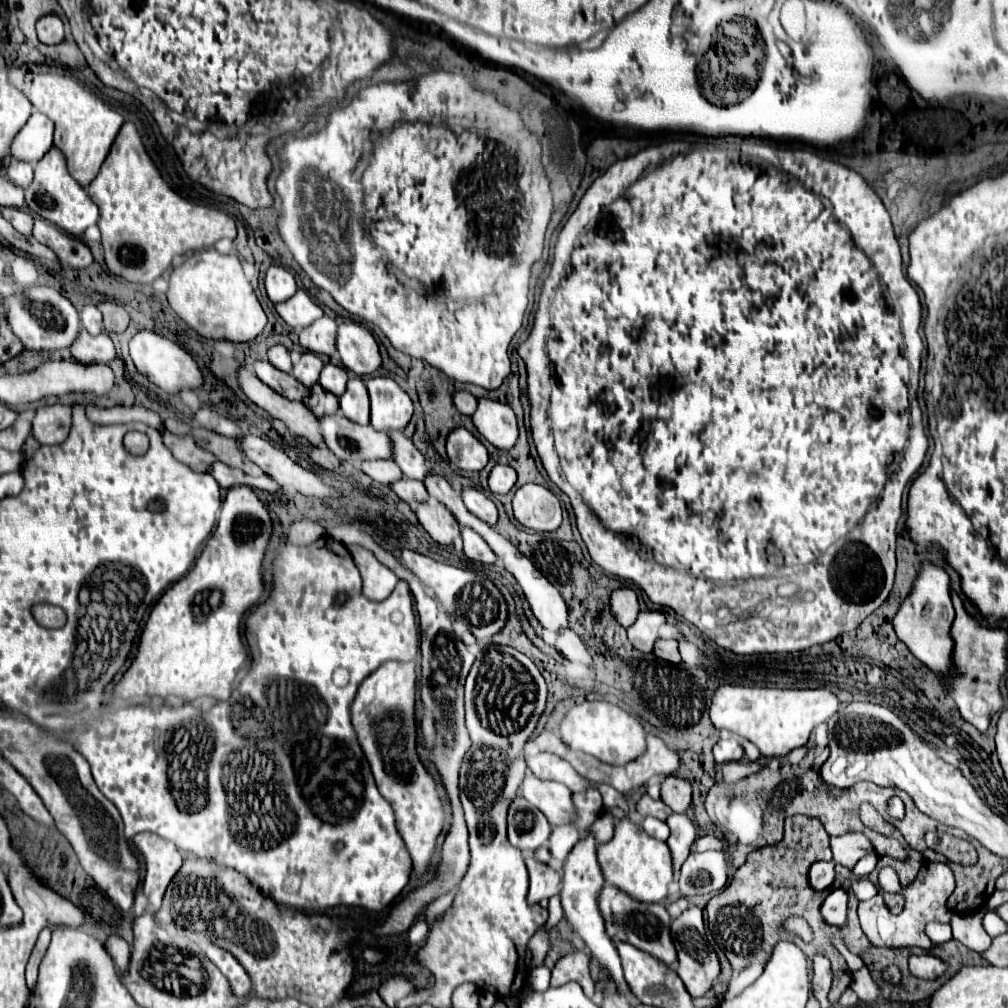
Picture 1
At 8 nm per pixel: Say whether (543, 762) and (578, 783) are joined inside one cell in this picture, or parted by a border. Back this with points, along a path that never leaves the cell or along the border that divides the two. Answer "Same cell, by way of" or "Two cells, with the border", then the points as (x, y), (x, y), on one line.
Same cell, by way of (561, 772)

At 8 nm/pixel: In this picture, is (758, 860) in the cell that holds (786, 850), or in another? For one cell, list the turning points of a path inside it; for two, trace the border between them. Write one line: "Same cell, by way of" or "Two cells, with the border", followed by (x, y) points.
Same cell, by way of (785, 866)

